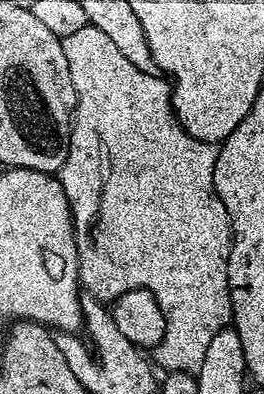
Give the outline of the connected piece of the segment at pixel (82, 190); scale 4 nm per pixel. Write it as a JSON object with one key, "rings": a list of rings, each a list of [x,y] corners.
{"rings":[[[85,24],[81,30],[75,31],[74,34],[62,37],[61,46],[63,47],[63,55],[67,55],[67,67],[71,67],[71,79],[75,83],[75,91],[77,92],[77,112],[73,114],[73,123],[69,130],[69,154],[63,163],[63,167],[59,170],[59,180],[63,187],[63,191],[67,195],[67,199],[69,200],[69,209],[73,213],[73,236],[77,238],[77,276],[80,284],[84,286],[84,288],[86,285],[86,287],[89,288],[86,290],[102,303],[112,303],[116,301],[118,297],[124,295],[124,293],[129,292],[130,289],[145,289],[149,292],[149,294],[153,296],[154,301],[156,301],[157,306],[163,311],[163,319],[165,320],[165,334],[163,335],[161,342],[159,342],[159,344],[152,350],[152,360],[156,362],[158,366],[161,364],[163,367],[162,370],[170,373],[193,373],[203,363],[203,355],[207,355],[207,347],[211,343],[211,339],[215,337],[220,329],[224,329],[230,324],[231,314],[233,312],[231,299],[229,298],[229,242],[233,239],[233,232],[231,231],[229,216],[227,215],[227,207],[223,207],[223,203],[215,191],[215,183],[213,182],[218,146],[212,141],[200,141],[191,135],[187,135],[187,131],[181,127],[172,112],[167,111],[167,102],[171,97],[170,82],[166,80],[164,76],[154,75],[153,73],[144,73],[139,67],[135,67],[135,63],[131,63],[131,59],[127,59],[127,55],[123,55],[123,51],[119,51],[119,47],[115,47],[115,43],[111,43],[109,36],[103,35],[103,31],[94,29],[90,24]]]}

